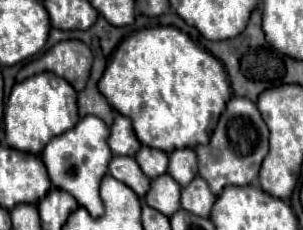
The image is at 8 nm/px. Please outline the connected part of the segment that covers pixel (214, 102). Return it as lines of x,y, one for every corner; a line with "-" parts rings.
150,26
124,38
116,46
98,88
114,110
132,120
138,140
162,152
206,144
232,96
220,60
176,26

